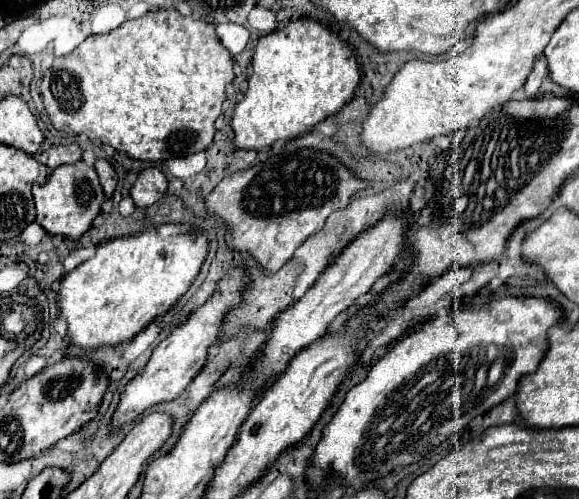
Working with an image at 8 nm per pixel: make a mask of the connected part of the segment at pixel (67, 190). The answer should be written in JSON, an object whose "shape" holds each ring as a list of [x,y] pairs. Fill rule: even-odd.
{"shape":[[[77,161],[73,165],[61,165],[53,169],[45,185],[33,185],[33,199],[37,207],[37,223],[49,235],[61,235],[69,239],[81,237],[93,223],[93,219],[101,213],[101,205],[105,203],[105,193],[99,183],[99,177],[93,167],[85,161]]]}

